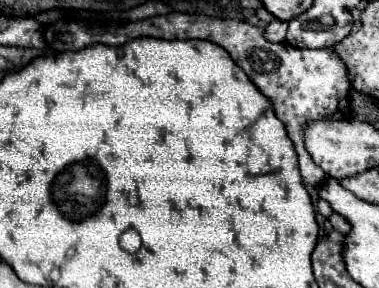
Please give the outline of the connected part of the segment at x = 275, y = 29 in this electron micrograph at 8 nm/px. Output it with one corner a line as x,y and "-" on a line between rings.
272,20
272,22
266,26
266,30
264,30
264,38
268,38
270,42
284,42
286,28
288,28
288,22

